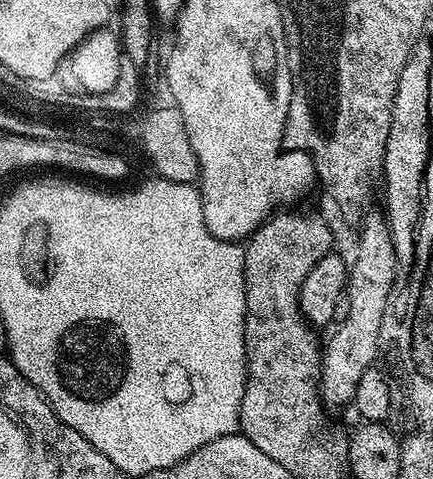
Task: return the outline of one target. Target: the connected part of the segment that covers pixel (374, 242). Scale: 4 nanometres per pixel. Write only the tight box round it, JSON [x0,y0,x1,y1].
[321,210,397,409]

